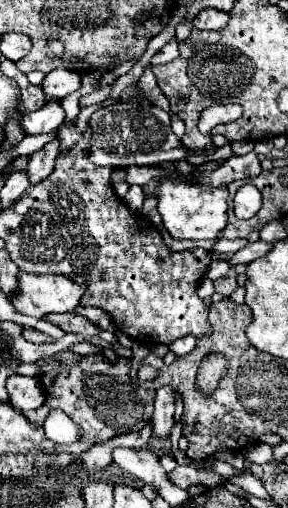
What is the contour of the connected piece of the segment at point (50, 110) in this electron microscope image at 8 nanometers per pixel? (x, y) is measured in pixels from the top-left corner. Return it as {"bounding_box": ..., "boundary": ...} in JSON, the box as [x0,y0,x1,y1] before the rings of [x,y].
{"bounding_box":[23,102,65,134],"boundary":[[[49,102],[41,110],[23,116],[23,126],[27,134],[43,134],[59,128],[65,120],[65,110],[61,102]]]}

